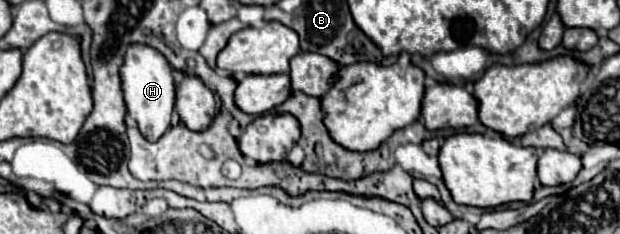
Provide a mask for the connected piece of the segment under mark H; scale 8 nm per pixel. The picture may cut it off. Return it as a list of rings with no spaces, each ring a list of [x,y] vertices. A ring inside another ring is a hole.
[[[131,45],[121,67],[121,79],[127,111],[137,121],[141,135],[147,141],[159,141],[163,133],[171,127],[171,115],[175,107],[175,83],[171,65],[155,49],[147,45]]]

